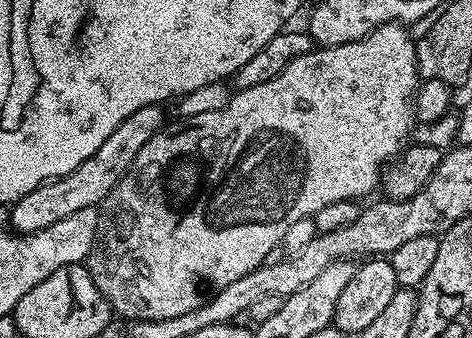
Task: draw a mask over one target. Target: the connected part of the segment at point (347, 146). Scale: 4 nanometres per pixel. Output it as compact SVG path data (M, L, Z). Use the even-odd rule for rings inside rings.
M388 22L384 26L374 28L365 38L347 42L341 46L325 46L313 49L306 56L298 56L298 60L290 60L286 68L274 80L266 80L262 84L254 84L254 88L236 90L228 99L228 106L214 112L203 112L201 115L190 116L183 119L185 130L176 130L173 134L161 132L155 134L134 156L128 165L124 179L104 197L99 207L100 223L96 233L96 242L88 254L86 265L98 292L112 305L113 311L121 318L137 318L138 320L170 320L170 316L182 316L185 312L194 312L217 290L226 288L226 284L234 284L236 274L232 270L232 250L256 250L256 254L248 254L242 264L243 272L254 272L264 265L270 248L283 243L286 231L290 224L297 220L315 216L319 210L330 204L338 204L349 200L361 200L372 189L379 187L386 167L405 149L410 138L410 131L414 126L414 111L412 99L416 96L418 85L418 71L416 69L416 44L413 35L408 35L403 25ZM168 154L176 156L196 156L204 154L202 161L202 185L198 193L192 198L188 211L181 218L176 218L174 211L168 207L169 199L166 197L165 178L169 169Z

